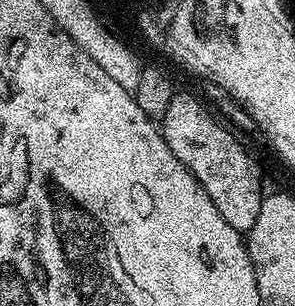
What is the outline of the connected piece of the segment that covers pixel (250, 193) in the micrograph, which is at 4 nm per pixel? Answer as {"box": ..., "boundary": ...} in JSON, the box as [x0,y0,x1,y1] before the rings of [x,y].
{"box":[159,91,263,235],"boundary":[[[182,91],[173,94],[166,113],[159,118],[160,136],[165,138],[165,146],[171,147],[173,158],[179,159],[179,163],[188,167],[193,178],[203,187],[203,191],[207,191],[211,203],[215,203],[219,215],[223,215],[223,219],[227,219],[227,223],[231,223],[231,227],[235,227],[238,233],[245,235],[251,227],[255,227],[255,219],[259,219],[259,207],[263,200],[261,173],[257,170],[252,155],[237,142],[237,133],[232,128],[229,129],[224,129],[209,114],[208,107],[195,94]]]}

